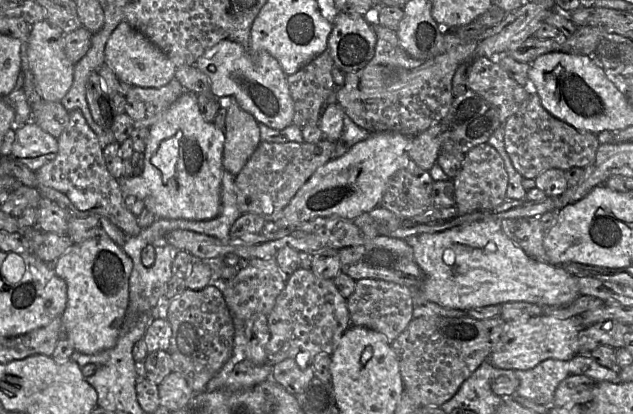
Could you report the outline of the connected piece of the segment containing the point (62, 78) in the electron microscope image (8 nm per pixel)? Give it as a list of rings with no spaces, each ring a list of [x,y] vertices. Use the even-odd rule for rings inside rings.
[[[47,20],[30,26],[27,56],[40,97],[49,102],[61,102],[73,83],[74,65],[64,52],[64,33]]]

